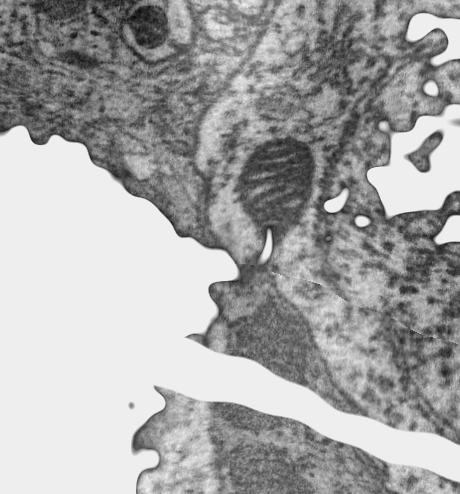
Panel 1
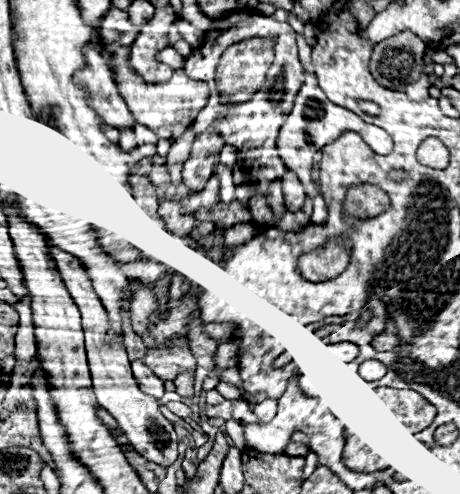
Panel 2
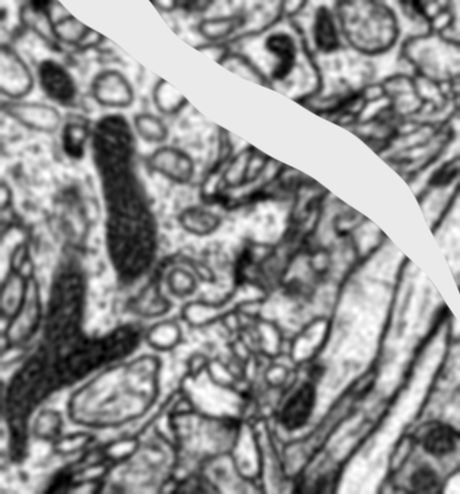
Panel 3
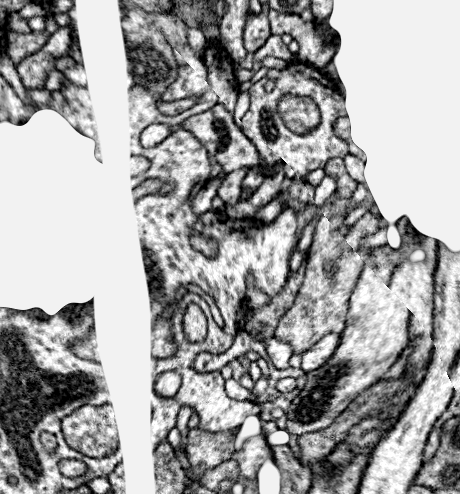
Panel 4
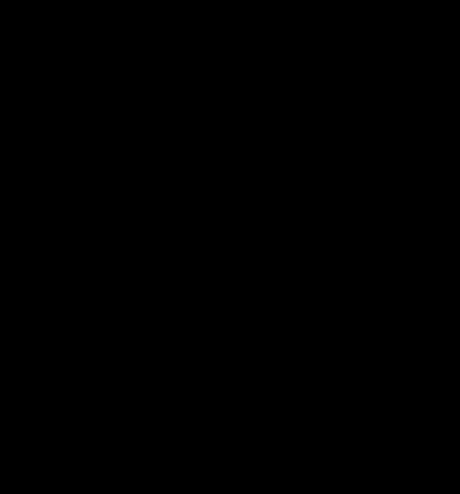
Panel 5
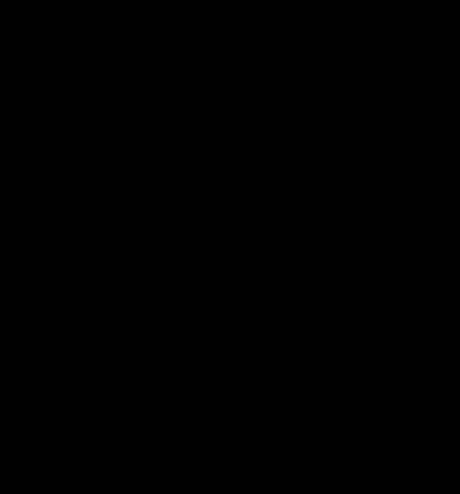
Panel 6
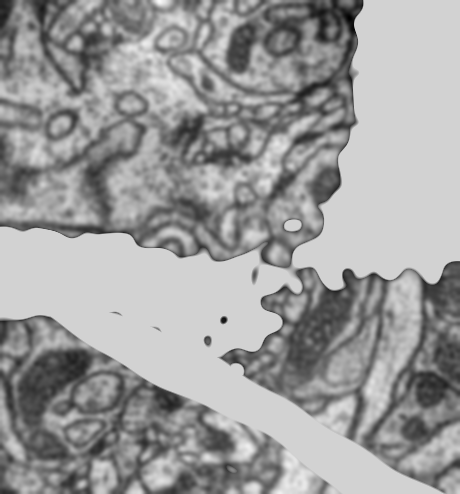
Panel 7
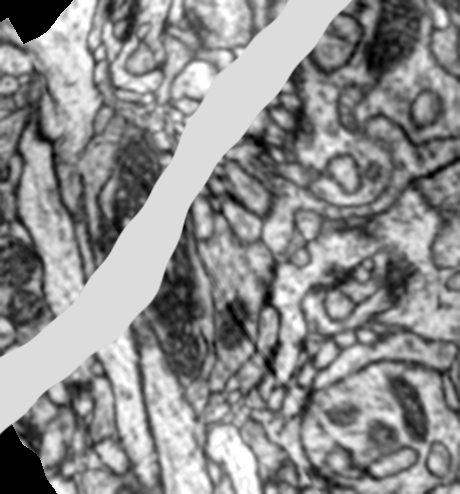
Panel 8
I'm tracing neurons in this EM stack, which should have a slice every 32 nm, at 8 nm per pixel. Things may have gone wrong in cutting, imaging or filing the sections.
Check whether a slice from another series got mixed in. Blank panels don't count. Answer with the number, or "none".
1

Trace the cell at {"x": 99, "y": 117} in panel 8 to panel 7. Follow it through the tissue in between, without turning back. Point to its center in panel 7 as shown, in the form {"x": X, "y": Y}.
{"x": 311, "y": 406}

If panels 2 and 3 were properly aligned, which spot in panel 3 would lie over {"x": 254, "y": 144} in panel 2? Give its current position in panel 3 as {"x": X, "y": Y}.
{"x": 343, "y": 85}

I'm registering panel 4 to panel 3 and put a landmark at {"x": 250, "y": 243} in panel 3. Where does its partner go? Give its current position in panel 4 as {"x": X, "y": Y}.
{"x": 251, "y": 288}

